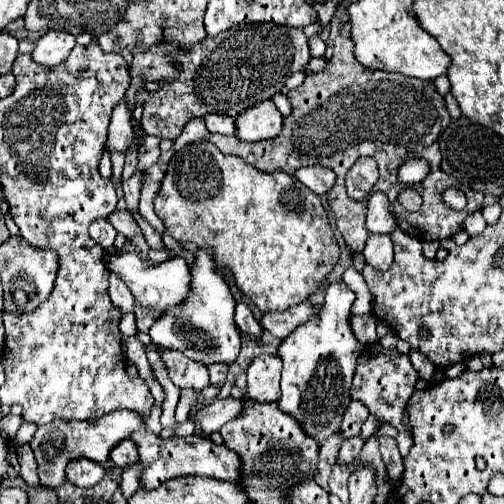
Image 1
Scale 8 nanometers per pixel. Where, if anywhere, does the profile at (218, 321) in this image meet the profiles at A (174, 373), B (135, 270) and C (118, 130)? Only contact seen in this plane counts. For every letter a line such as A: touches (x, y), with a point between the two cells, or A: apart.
A: touches (185, 355)
B: touches (188, 296)
C: apart

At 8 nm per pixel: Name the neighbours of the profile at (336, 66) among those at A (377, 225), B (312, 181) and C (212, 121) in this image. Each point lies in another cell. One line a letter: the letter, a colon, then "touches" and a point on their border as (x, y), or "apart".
A: touches (390, 202)
B: touches (321, 166)
C: touches (221, 134)

